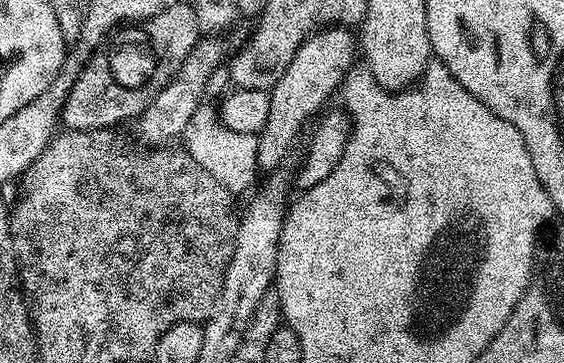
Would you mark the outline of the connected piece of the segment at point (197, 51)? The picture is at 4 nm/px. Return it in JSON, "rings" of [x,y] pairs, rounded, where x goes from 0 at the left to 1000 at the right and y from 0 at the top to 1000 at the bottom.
{"rings":[[[362,96],[348,121],[346,135],[328,160],[324,179],[314,193],[314,204],[293,240],[257,292],[257,303],[243,322],[246,342],[246,375],[255,399],[261,402],[296,402],[316,388],[323,377],[324,361],[349,311],[353,289],[362,284],[363,245],[371,215],[381,190],[397,174],[404,152],[402,132],[395,124],[395,110],[388,99]]]}

